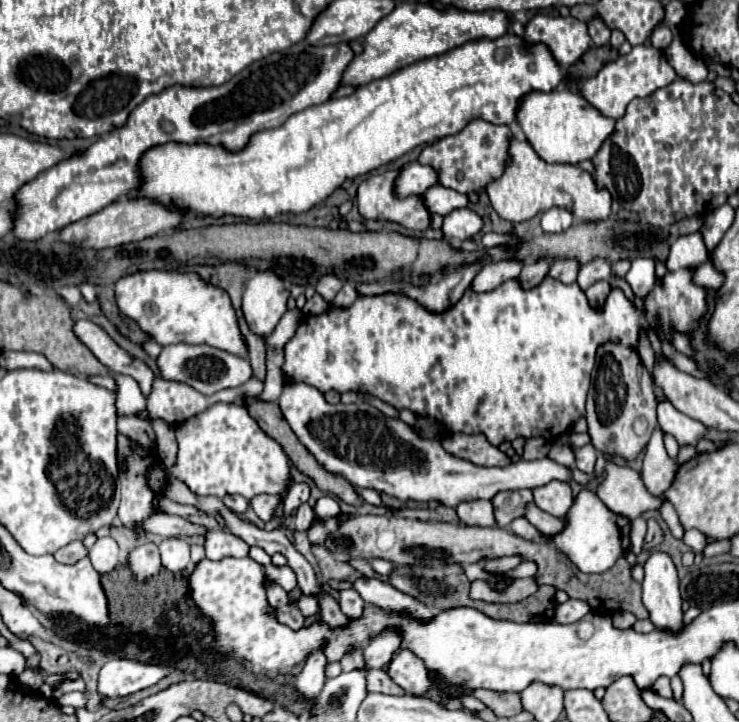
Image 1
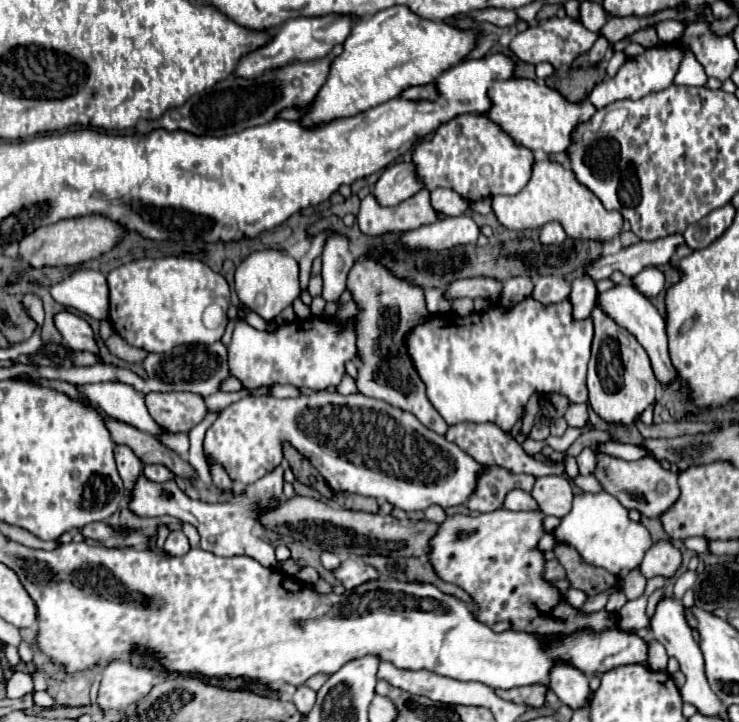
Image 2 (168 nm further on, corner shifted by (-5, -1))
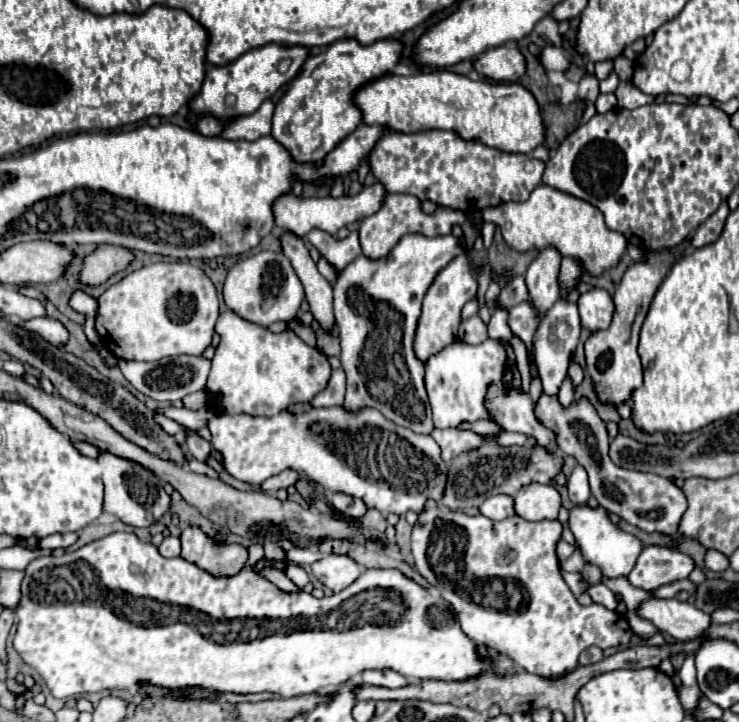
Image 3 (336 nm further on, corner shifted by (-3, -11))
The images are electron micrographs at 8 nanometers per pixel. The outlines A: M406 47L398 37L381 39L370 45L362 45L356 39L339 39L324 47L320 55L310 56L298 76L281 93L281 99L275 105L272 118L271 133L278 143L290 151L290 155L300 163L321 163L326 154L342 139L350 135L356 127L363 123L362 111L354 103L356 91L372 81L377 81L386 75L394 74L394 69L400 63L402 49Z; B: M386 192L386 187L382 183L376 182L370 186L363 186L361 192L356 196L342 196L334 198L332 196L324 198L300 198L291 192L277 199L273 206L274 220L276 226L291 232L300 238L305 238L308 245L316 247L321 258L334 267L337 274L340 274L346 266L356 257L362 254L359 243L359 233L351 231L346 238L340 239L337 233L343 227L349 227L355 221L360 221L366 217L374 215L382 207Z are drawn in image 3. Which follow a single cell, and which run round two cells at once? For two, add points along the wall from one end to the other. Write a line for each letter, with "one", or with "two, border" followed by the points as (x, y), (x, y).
A: one
B: two, border (336, 236), (320, 228), (314, 228), (305, 238)

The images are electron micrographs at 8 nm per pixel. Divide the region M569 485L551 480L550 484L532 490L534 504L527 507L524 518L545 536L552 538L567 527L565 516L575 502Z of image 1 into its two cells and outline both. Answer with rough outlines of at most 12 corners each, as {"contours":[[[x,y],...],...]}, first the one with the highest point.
{"contours":[[[569,483],[533,489],[535,505],[564,518],[575,502]],[[527,507],[526,516],[539,532],[550,538],[567,527],[565,517],[556,518],[539,509]]]}

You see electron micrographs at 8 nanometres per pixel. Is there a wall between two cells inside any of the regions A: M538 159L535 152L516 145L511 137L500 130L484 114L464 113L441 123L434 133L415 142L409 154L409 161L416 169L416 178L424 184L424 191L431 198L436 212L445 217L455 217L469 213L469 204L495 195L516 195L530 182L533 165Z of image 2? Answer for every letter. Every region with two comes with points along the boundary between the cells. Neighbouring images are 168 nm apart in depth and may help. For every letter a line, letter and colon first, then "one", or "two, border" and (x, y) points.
A: two, border (427, 193), (439, 187), (446, 187), (457, 192), (469, 203)

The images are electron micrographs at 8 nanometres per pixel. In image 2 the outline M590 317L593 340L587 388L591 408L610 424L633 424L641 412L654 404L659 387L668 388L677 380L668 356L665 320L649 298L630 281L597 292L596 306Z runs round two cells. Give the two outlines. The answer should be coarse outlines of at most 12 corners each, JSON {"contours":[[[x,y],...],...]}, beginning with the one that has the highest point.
{"contours":[[[630,281],[596,306],[644,347],[659,386],[677,378],[665,320]],[[597,306],[587,366],[591,408],[633,424],[659,382],[632,333]]]}

